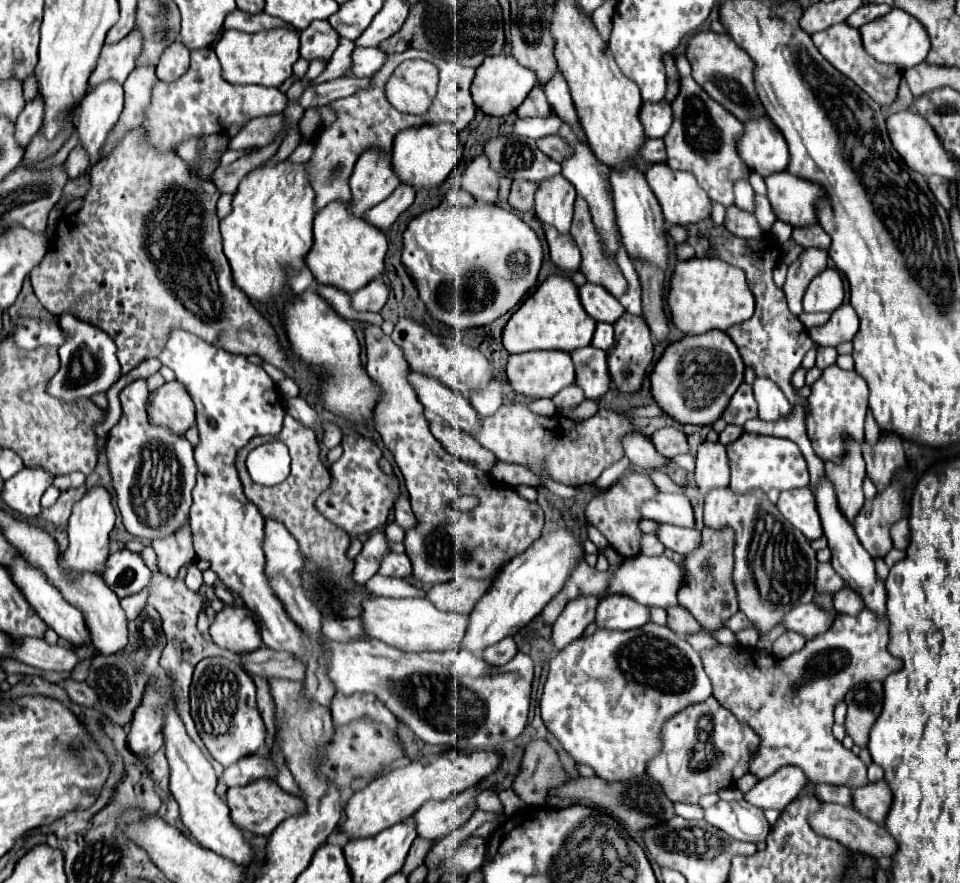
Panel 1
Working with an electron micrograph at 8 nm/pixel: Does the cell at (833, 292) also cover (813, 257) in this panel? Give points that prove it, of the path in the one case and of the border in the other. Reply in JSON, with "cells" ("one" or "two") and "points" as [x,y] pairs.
{"cells":"two","points":[[804,311],[803,297],[807,287],[821,271],[828,268]]}

